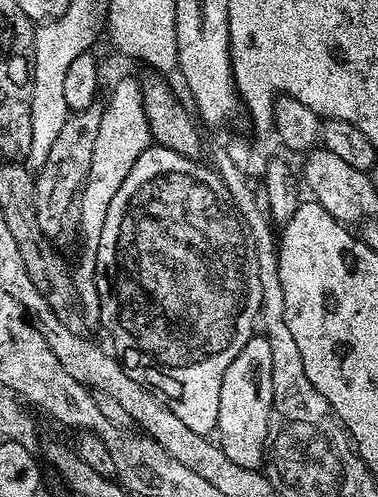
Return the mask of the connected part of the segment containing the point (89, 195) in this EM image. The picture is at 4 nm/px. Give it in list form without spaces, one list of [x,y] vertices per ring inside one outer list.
[[[123,77],[116,83],[115,90],[111,93],[111,102],[106,102],[97,131],[97,143],[93,147],[91,170],[77,198],[77,217],[79,213],[79,233],[83,236],[83,246],[79,249],[79,266],[77,264],[74,266],[71,278],[73,287],[77,287],[77,299],[81,299],[83,319],[88,326],[100,324],[101,303],[97,295],[95,268],[101,231],[105,231],[105,215],[109,215],[109,203],[113,203],[117,187],[125,183],[125,175],[129,175],[133,163],[137,163],[139,156],[150,149],[152,144],[149,123],[145,119],[143,110],[140,82],[134,81],[131,77]]]

